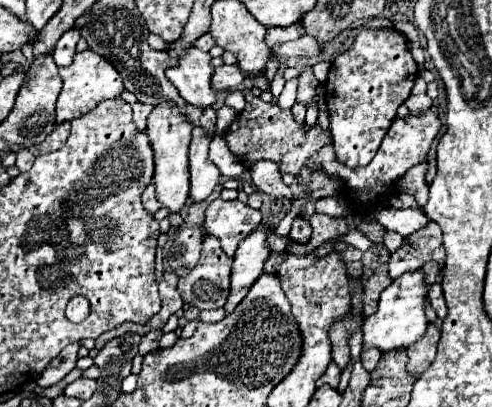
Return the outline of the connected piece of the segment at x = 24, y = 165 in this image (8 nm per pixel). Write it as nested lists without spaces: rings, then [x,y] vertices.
[[[23,149],[23,151],[17,153],[17,163],[15,163],[15,165],[17,165],[19,171],[29,171],[31,165],[33,165],[33,159],[35,159],[35,157],[33,157],[27,149]]]

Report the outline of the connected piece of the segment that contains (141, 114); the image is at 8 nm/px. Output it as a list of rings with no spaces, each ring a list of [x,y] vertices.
[[[143,103],[133,105],[133,121],[135,121],[135,125],[139,125],[141,131],[145,129],[145,121],[151,111],[153,111],[153,105],[143,105]]]

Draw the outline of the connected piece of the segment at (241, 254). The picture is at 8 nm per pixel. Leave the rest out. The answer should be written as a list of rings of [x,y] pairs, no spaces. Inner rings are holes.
[[[265,221],[239,243],[239,249],[233,261],[233,271],[231,271],[231,293],[225,305],[227,313],[231,313],[245,299],[245,295],[253,287],[253,281],[261,277],[263,265],[269,257],[269,243],[265,237],[269,229],[271,225]]]

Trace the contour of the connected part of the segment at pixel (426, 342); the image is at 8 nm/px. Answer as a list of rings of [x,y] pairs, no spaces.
[[[429,325],[427,333],[407,349],[407,353],[409,353],[409,367],[407,369],[411,369],[415,373],[415,377],[421,375],[433,363],[437,341],[439,341],[439,329],[435,325]]]

